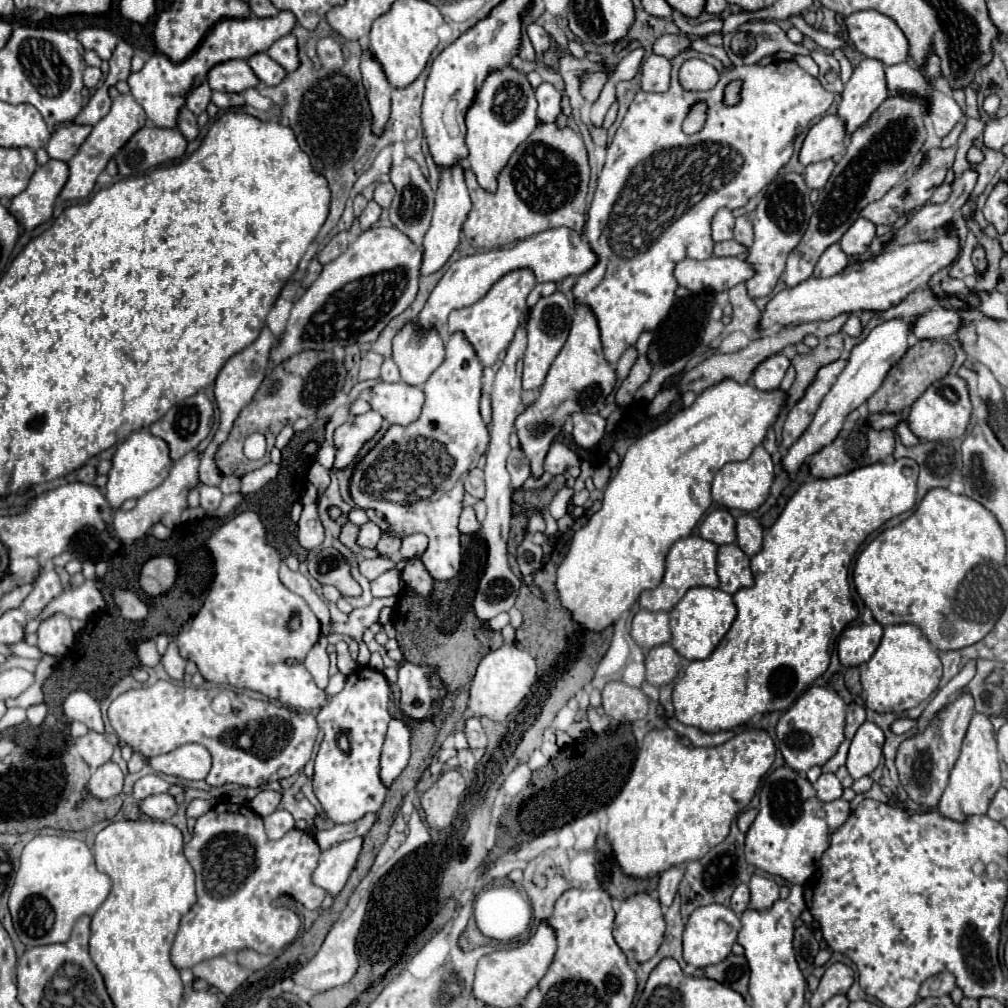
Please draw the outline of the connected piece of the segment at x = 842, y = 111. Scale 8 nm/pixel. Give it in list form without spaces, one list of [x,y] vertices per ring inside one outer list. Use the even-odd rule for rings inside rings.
[[[867,58],[857,64],[853,76],[845,84],[843,98],[837,114],[845,120],[847,132],[855,132],[869,116],[881,106],[881,102],[889,96],[885,82],[885,66],[877,58]]]

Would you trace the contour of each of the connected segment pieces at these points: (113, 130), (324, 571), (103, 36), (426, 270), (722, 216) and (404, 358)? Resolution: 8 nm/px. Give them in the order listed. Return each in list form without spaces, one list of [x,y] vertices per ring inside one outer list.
[[[119,94],[113,104],[111,104],[111,110],[105,118],[101,118],[91,134],[87,136],[87,140],[79,146],[79,152],[67,162],[69,166],[69,180],[67,184],[63,186],[61,190],[61,198],[63,200],[81,200],[81,198],[87,198],[95,186],[95,180],[97,176],[105,170],[109,158],[113,158],[121,148],[123,144],[129,140],[129,136],[133,136],[139,128],[143,128],[147,122],[147,116],[145,116],[145,110],[135,102],[135,98],[131,94]]]
[[[323,548],[315,558],[309,560],[309,574],[321,582],[339,588],[343,596],[361,596],[361,586],[351,576],[351,566],[345,556],[335,548]]]
[[[83,28],[77,32],[77,40],[83,44],[85,50],[97,52],[101,60],[109,60],[113,48],[117,46],[117,36],[103,28]]]
[[[455,164],[453,168],[441,170],[441,182],[439,182],[439,190],[435,196],[435,212],[433,212],[433,222],[429,232],[423,238],[423,264],[421,264],[421,274],[433,274],[439,268],[443,268],[443,264],[451,258],[451,254],[455,252],[459,238],[461,238],[461,224],[465,222],[467,214],[471,208],[471,200],[469,200],[469,192],[465,186],[465,178],[463,178],[463,166]]]
[[[727,208],[719,210],[713,218],[713,240],[715,242],[731,240],[733,238],[733,224],[735,224],[735,218],[733,218],[731,210],[727,210]]]
[[[409,322],[393,338],[393,360],[405,384],[423,386],[443,364],[445,346],[437,332],[417,332],[417,324]]]

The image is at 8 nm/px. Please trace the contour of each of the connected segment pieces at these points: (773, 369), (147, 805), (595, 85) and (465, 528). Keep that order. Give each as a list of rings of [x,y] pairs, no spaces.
[[[777,352],[769,358],[765,358],[751,376],[751,382],[755,388],[759,390],[769,390],[769,388],[777,388],[785,376],[785,370],[789,368],[789,358],[783,352]]]
[[[155,794],[141,800],[139,810],[153,820],[169,820],[177,812],[177,802],[169,794]]]
[[[595,72],[591,76],[585,76],[583,82],[581,82],[581,94],[589,100],[589,102],[595,102],[601,88],[605,86],[607,82],[607,74],[605,72]]]
[[[465,506],[463,514],[459,518],[459,532],[469,534],[469,532],[477,532],[477,530],[479,530],[479,522],[475,518],[475,510],[471,506]]]

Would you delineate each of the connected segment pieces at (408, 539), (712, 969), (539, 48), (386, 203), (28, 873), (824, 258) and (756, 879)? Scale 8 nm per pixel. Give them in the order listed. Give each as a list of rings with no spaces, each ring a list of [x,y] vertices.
[[[411,534],[403,538],[403,546],[401,546],[401,560],[399,560],[399,568],[403,568],[407,564],[407,560],[411,558],[419,558],[425,548],[427,548],[427,536],[425,534]]]
[[[731,954],[731,956],[727,956],[719,964],[713,964],[713,966],[707,966],[703,970],[697,970],[695,976],[707,976],[711,980],[717,980],[719,984],[729,986],[735,992],[739,992],[749,1006],[753,1004],[751,996],[749,996],[749,990],[747,990],[747,984],[749,984],[749,966],[747,966],[745,956]]]
[[[529,24],[529,26],[527,26],[527,36],[529,36],[535,52],[539,52],[539,54],[545,52],[545,50],[549,48],[549,44],[551,44],[549,34],[547,34],[539,24]]]
[[[387,182],[387,184],[377,184],[377,188],[375,188],[375,198],[373,198],[373,200],[375,200],[381,208],[389,208],[393,196],[395,196],[395,188],[393,188],[391,182]]]
[[[35,836],[21,852],[21,866],[9,894],[15,932],[27,948],[67,942],[77,918],[93,916],[109,890],[111,880],[95,868],[93,852],[85,842],[73,836]]]
[[[831,244],[819,258],[813,276],[817,278],[829,278],[837,272],[841,272],[849,264],[849,256],[841,250],[839,244]]]
[[[753,876],[749,880],[749,890],[751,890],[751,908],[757,910],[769,908],[779,898],[779,886],[765,876]]]

